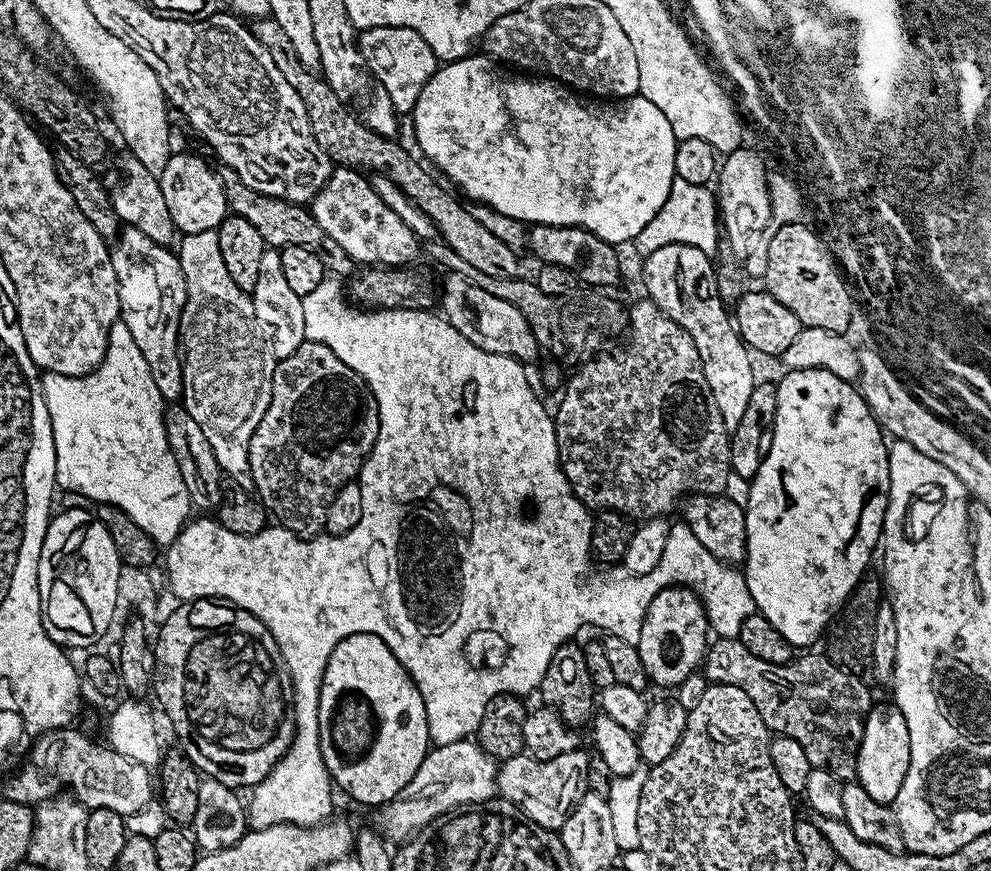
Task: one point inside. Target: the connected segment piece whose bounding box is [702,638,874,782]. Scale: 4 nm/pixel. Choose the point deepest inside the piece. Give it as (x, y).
(822, 706)

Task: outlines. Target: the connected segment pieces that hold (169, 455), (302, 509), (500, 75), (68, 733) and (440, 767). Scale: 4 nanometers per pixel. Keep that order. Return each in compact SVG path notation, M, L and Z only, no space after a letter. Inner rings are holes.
M115 320L111 328L108 329L106 354L95 370L88 372L85 376L63 376L53 372L44 372L40 385L44 391L46 410L50 414L52 433L54 434L57 485L61 489L65 488L68 492L77 492L78 495L85 496L88 500L96 500L95 503L97 505L112 504L115 508L122 509L134 522L138 522L138 526L142 526L146 530L146 534L152 537L152 540L158 546L167 546L174 543L180 535L180 529L184 527L189 519L188 512L190 513L192 503L186 494L186 482L182 482L182 474L178 470L178 462L174 462L174 454L170 450L170 442L166 442L166 426L164 425L166 401L161 398L158 386L152 384L150 366L146 366L146 358L142 358L142 350L138 350L138 346L134 343L130 330L126 330L123 320Z
M305 339L294 354L277 363L272 404L263 422L256 428L254 438L250 438L248 461L255 495L279 527L301 538L321 535L330 502L342 486L353 483L359 477L360 467L378 433L380 415L372 389L359 374L350 370L350 366L346 366L346 362L340 360L338 354L334 354L334 350L330 350L330 346Z
M469 54L461 60L449 60L441 63L436 72L422 86L422 94L418 94L418 102L412 107L410 119L412 119L411 135L415 136L423 159L433 169L441 168L458 187L469 201L485 204L510 218L523 220L525 224L557 224L558 226L578 226L598 234L606 243L613 246L632 242L635 236L650 222L670 194L672 180L677 177L675 170L675 152L677 138L670 122L666 122L666 114L654 106L642 95L629 96L627 98L593 98L587 94L571 89L566 84L561 84L551 78L537 78L532 74L516 74L511 80L504 76L505 69L497 61L487 54Z
M76 726L56 728L37 736L20 769L4 784L3 799L37 806L65 789L87 809L105 808L131 818L154 800L154 776L146 765L136 764L103 743L95 744ZM68 784L68 788L66 787Z
M472 738L433 747L424 757L422 766L418 766L414 778L406 782L396 799L383 805L379 831L389 841L407 841L421 828L439 821L447 812L453 812L466 804L483 804L493 799L497 795L497 767L497 761L486 755Z

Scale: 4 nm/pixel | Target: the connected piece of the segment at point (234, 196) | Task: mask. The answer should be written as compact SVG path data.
M221 167L219 173L229 213L246 218L246 222L250 222L250 226L254 226L254 230L258 230L258 234L262 234L265 245L269 249L279 250L286 246L306 246L306 250L318 254L325 273L332 275L333 272L334 275L346 276L345 278L353 275L354 261L350 258L350 254L346 254L346 250L342 250L342 246L338 246L338 242L334 242L334 238L330 238L330 234L326 234L326 230L322 230L322 226L318 226L318 222L305 205L267 196L258 190L250 190L250 186L246 186L246 182L242 182L242 178L238 178L238 174L234 174L234 170L229 168Z

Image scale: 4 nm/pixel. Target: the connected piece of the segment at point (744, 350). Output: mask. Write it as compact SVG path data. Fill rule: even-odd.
M670 244L654 250L643 257L644 288L647 299L654 301L667 316L698 346L698 358L710 382L710 394L722 413L722 422L731 430L742 422L742 413L750 403L750 394L754 394L757 377L752 377L753 353L736 331L733 317L724 309L724 300L720 297L720 284L716 281L716 268L713 257L692 245Z

